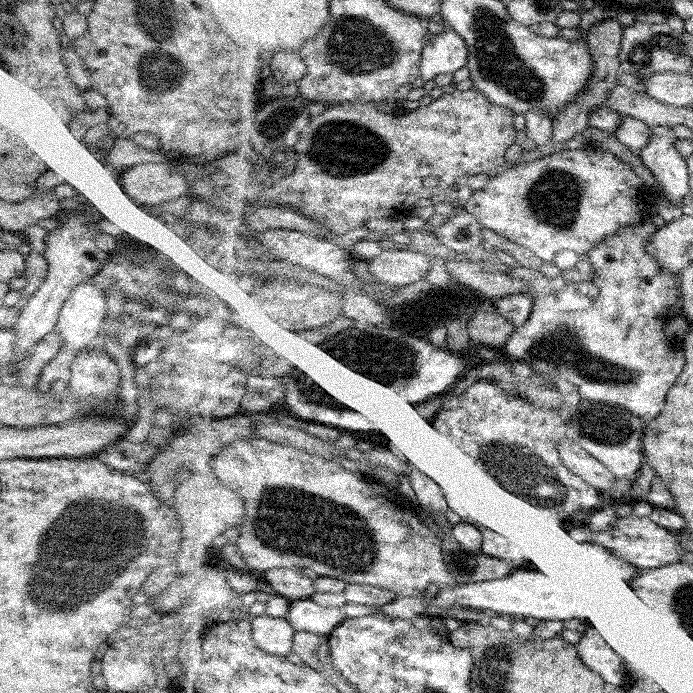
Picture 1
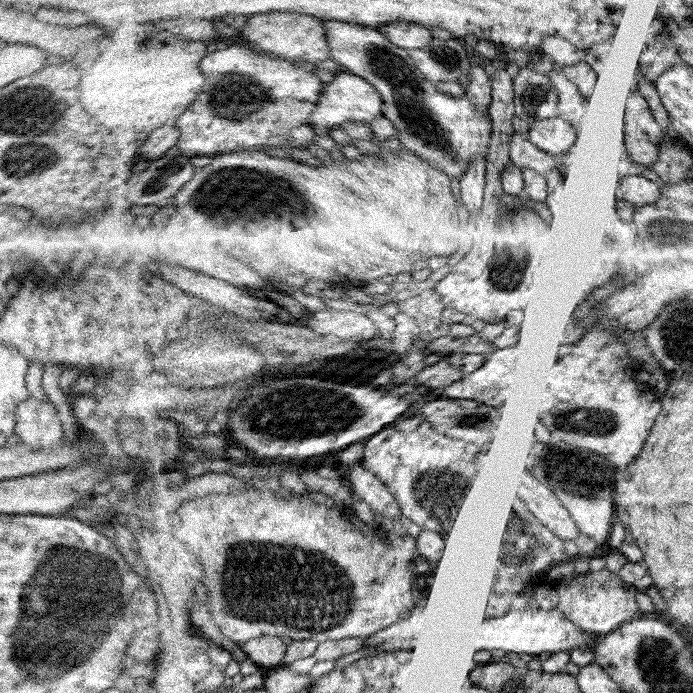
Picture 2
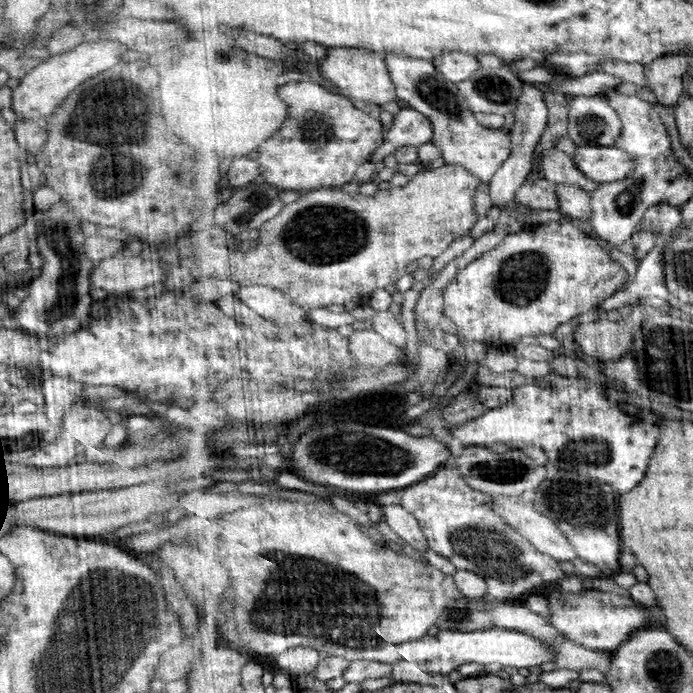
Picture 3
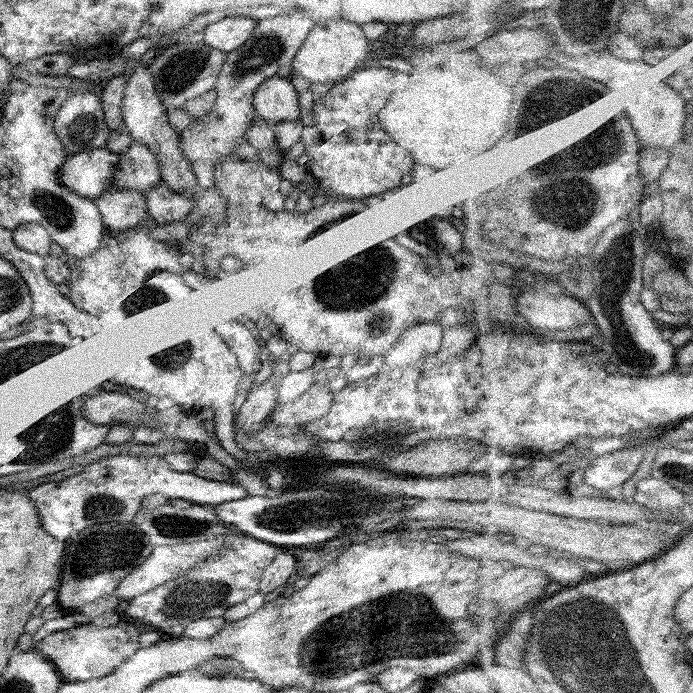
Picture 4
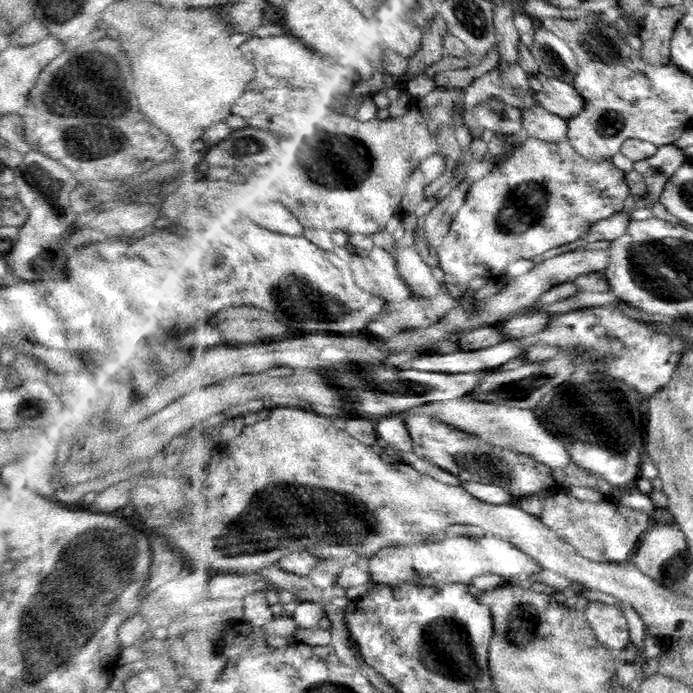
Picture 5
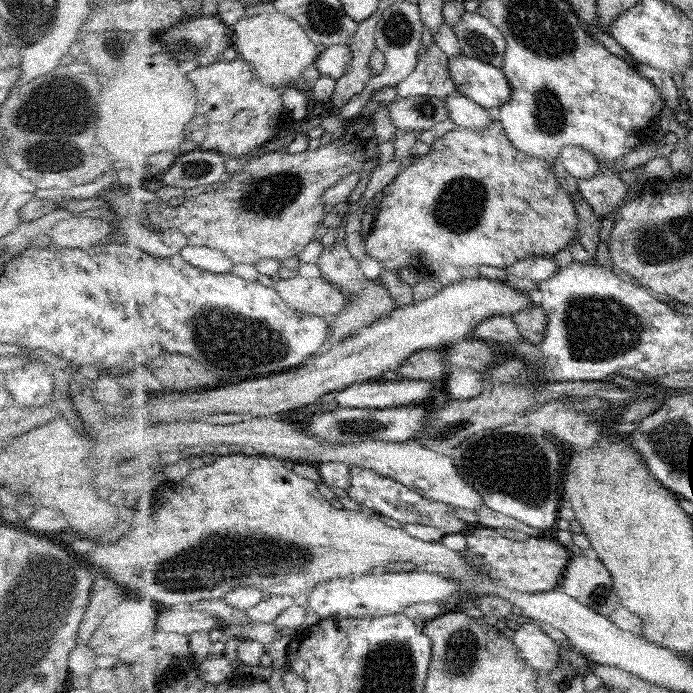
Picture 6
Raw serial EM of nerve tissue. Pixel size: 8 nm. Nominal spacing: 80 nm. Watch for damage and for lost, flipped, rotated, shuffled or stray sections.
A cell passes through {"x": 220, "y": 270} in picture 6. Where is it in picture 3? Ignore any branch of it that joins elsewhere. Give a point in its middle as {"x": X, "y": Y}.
{"x": 272, "y": 304}

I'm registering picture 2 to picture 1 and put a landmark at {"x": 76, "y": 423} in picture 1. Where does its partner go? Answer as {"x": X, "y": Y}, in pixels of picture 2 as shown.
{"x": 36, "y": 480}

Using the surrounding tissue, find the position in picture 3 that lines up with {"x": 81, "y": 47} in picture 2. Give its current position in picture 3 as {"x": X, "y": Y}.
{"x": 160, "y": 44}

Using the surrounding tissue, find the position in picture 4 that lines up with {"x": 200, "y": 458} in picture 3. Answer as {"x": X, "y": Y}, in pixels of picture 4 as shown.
{"x": 490, "y": 505}

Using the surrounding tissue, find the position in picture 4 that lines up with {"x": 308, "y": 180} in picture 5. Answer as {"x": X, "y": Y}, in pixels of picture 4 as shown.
{"x": 374, "y": 294}

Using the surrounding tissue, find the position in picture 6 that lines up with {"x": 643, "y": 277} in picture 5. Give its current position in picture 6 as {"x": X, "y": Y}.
{"x": 573, "y": 332}

